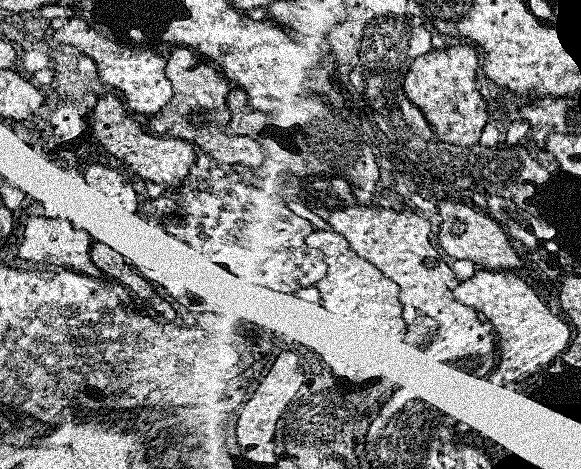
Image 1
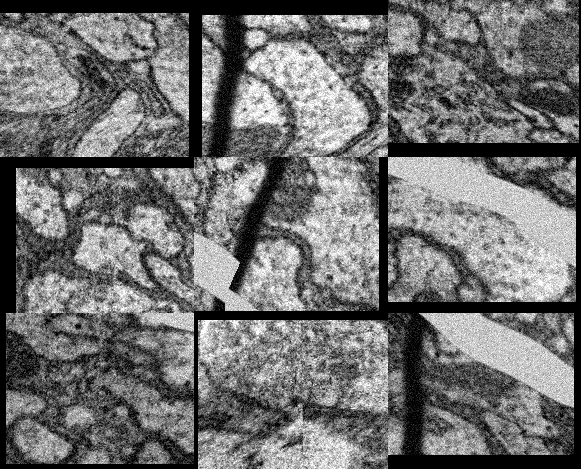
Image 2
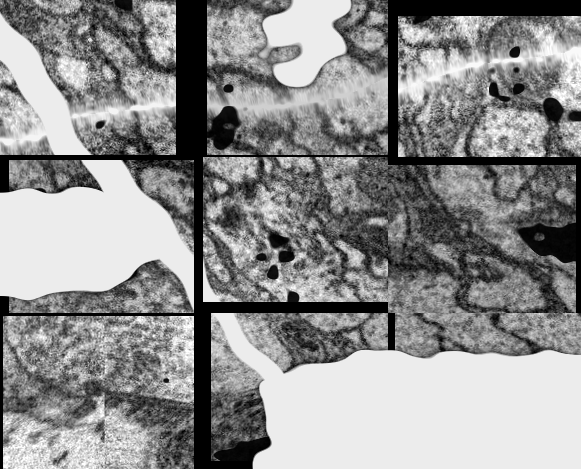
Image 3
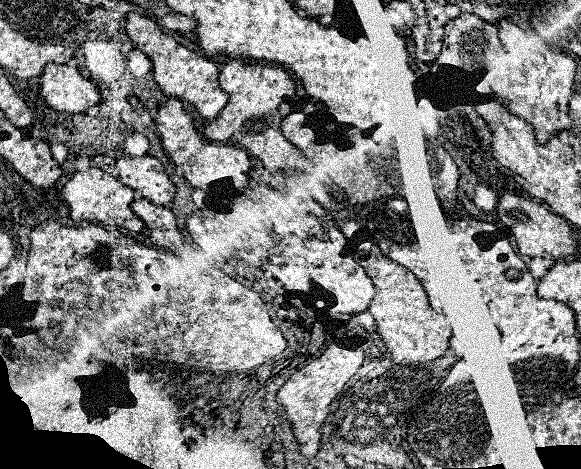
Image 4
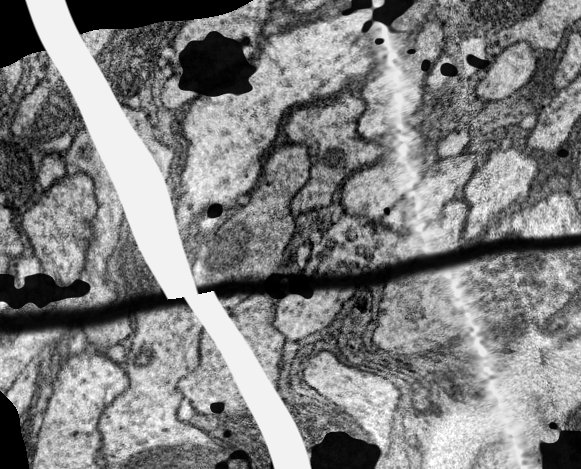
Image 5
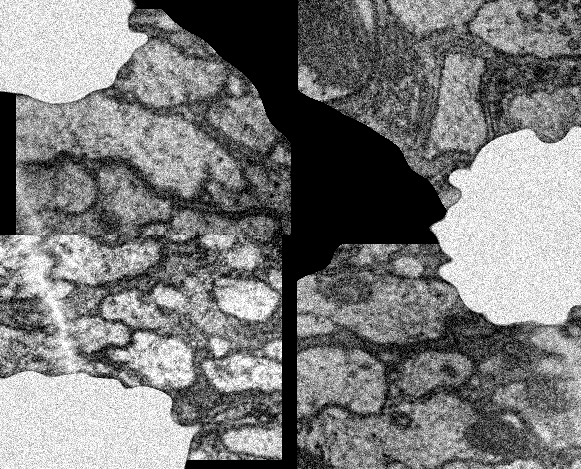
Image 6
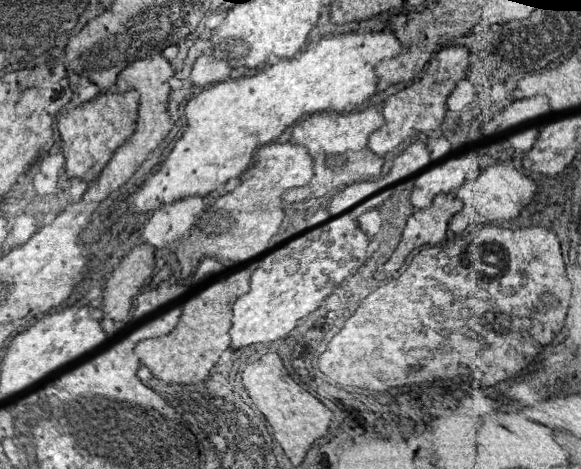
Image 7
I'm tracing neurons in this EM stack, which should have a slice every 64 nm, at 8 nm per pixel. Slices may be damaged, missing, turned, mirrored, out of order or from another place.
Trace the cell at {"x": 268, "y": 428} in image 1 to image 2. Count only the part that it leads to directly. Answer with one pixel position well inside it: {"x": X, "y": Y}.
{"x": 98, "y": 144}

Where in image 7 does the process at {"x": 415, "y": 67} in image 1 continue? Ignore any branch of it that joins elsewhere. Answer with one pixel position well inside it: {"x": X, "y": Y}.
{"x": 89, "y": 135}

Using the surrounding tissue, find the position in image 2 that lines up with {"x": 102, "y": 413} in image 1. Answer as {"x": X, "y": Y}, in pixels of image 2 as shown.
{"x": 332, "y": 412}

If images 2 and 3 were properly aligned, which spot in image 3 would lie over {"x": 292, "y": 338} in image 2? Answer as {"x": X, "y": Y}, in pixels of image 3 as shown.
{"x": 95, "y": 326}

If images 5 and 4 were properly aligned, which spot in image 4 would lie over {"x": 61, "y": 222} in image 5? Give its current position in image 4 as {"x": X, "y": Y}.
{"x": 537, "y": 75}

